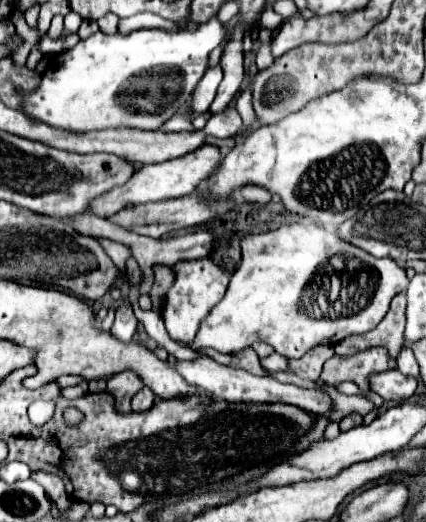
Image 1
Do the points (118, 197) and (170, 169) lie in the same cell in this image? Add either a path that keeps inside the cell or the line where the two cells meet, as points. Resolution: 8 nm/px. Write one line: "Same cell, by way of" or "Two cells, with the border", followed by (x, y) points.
Same cell, by way of (146, 191)

